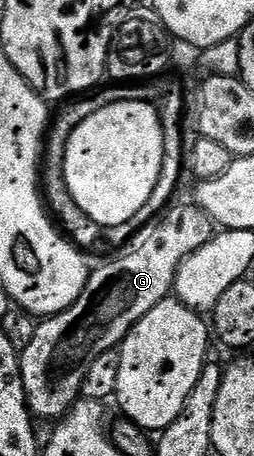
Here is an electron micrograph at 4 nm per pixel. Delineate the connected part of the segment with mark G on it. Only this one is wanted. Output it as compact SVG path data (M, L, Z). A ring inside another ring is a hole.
M177 204L171 205L149 227L148 233L141 239L143 242L131 254L126 254L123 258L116 259L115 262L106 262L99 270L91 269L90 278L86 281L82 295L64 312L39 321L42 323L35 328L34 335L31 336L30 343L26 346L26 351L23 349L20 354L22 387L26 393L26 405L30 407L31 415L35 419L61 420L66 417L71 406L78 401L81 395L84 376L88 372L92 360L96 360L96 356L100 356L104 352L115 349L125 338L126 333L142 317L148 312L152 312L152 308L156 308L156 304L171 297L177 270L182 262L188 260L197 249L208 244L215 233L214 223L200 207L187 204L181 210Z

